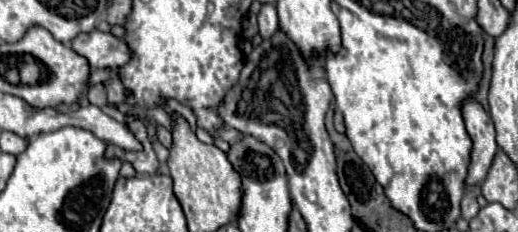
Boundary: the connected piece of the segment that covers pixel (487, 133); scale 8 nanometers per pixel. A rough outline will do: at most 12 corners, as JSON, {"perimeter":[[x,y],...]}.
{"perimeter":[[476,100],[462,106],[472,138],[466,186],[480,184],[498,150],[490,116]]}

